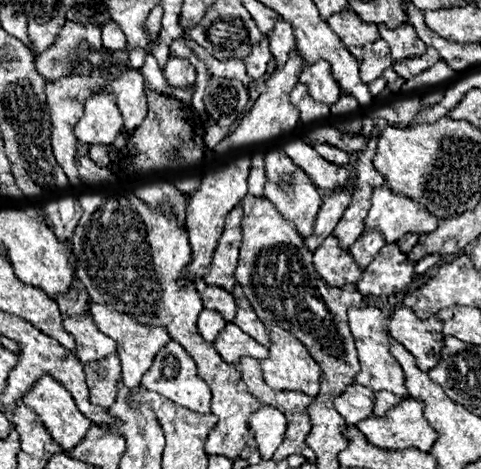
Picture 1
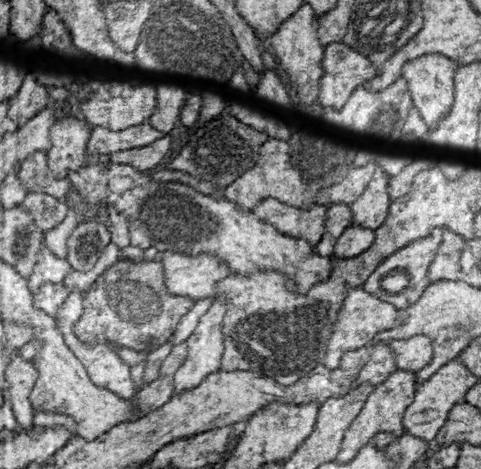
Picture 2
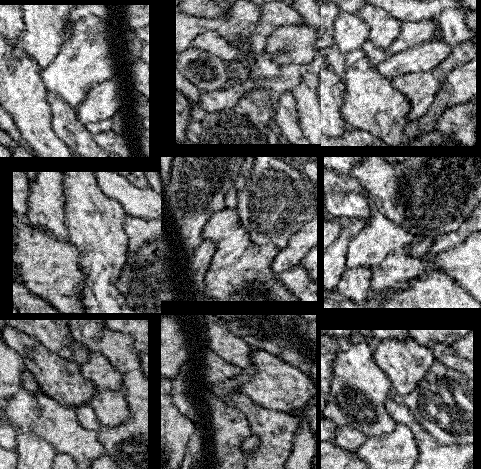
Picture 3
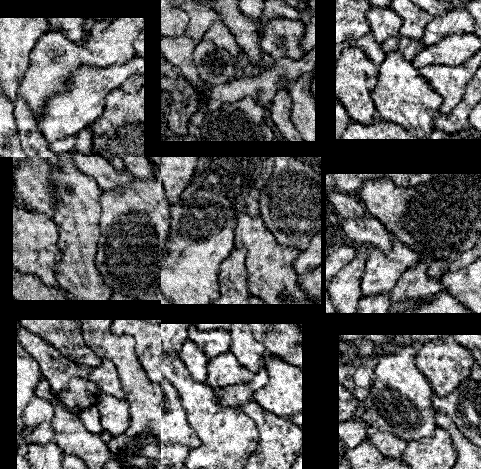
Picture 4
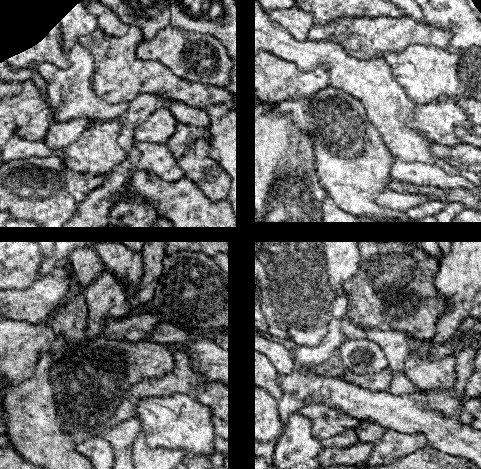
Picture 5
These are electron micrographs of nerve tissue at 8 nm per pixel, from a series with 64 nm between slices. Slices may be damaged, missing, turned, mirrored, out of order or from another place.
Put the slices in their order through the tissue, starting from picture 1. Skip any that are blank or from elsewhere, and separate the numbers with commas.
1, 2, 3, 4, 5

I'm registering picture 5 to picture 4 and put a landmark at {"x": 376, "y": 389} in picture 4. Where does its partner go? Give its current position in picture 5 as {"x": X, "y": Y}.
{"x": 62, "y": 188}

